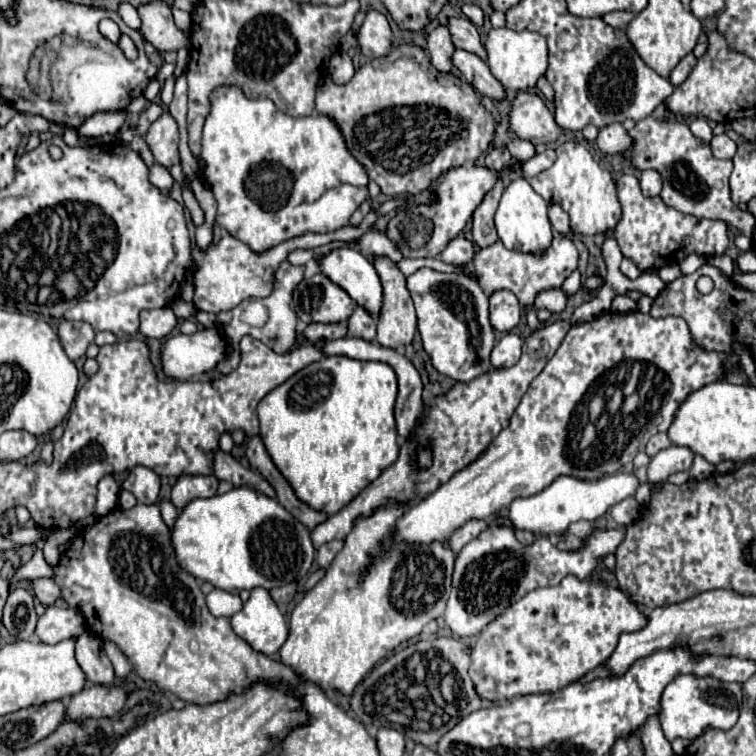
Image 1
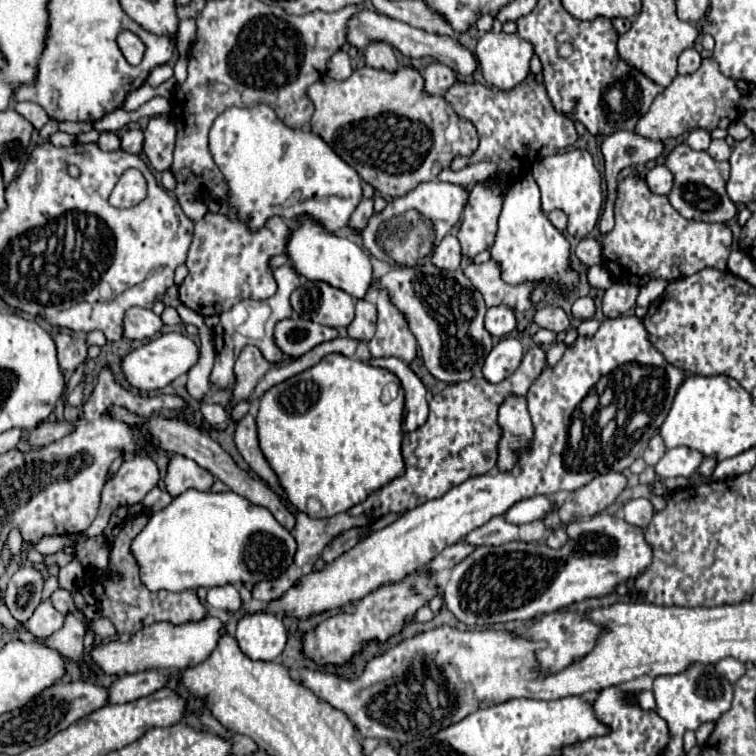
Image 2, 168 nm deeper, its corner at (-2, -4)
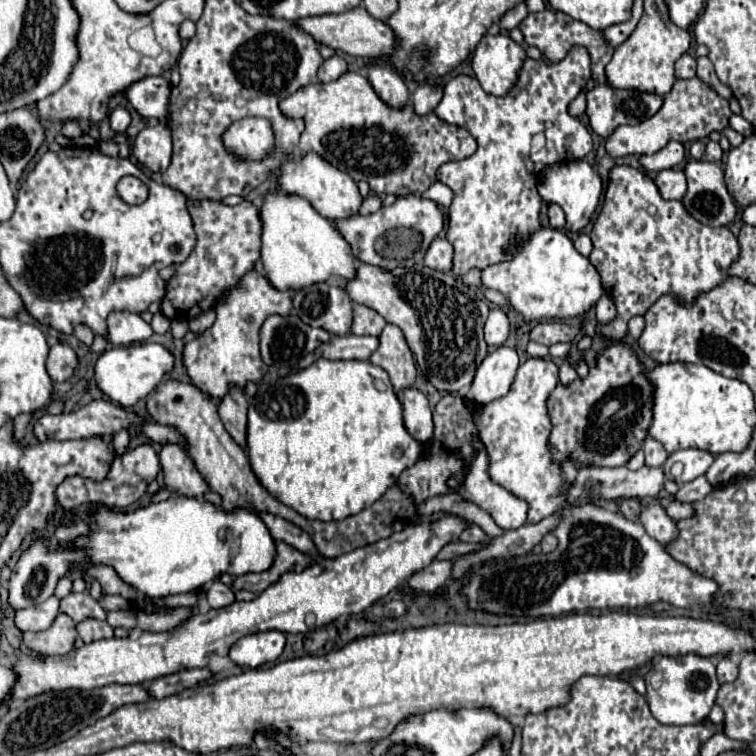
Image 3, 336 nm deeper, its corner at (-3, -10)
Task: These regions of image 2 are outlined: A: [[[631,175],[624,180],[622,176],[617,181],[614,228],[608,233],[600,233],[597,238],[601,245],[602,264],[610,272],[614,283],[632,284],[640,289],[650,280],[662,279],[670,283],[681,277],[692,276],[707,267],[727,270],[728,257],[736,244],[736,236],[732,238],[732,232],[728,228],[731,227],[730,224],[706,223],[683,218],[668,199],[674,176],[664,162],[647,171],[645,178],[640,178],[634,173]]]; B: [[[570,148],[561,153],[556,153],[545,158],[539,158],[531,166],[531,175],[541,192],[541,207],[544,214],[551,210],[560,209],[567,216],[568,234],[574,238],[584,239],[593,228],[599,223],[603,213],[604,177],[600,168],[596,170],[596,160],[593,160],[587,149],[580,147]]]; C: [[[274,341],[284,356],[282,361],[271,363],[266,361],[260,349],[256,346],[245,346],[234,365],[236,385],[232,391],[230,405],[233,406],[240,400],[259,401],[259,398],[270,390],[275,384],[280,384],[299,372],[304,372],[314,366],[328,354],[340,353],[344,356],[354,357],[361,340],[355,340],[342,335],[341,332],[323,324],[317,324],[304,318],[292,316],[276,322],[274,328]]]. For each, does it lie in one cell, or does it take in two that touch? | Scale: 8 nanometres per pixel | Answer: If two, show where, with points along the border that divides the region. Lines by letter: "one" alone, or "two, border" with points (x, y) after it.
A: two, border (645, 178), (647, 185), (652, 191), (667, 195)
B: one
C: two, border (340, 334), (327, 341), (317, 343), (302, 355), (296, 357), (284, 356)

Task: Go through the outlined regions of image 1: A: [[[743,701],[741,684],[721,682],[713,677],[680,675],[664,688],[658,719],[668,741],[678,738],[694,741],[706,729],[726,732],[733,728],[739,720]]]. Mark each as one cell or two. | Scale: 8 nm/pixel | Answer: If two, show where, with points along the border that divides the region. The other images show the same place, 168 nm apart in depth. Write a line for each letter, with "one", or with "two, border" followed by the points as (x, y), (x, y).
A: one

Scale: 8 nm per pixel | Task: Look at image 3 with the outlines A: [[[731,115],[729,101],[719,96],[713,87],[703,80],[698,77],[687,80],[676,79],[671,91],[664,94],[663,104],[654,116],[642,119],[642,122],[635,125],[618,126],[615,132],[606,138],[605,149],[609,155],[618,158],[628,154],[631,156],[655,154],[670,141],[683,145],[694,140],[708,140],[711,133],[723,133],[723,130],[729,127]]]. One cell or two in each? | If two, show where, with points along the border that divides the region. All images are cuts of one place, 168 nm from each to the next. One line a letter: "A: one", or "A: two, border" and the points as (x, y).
A: one

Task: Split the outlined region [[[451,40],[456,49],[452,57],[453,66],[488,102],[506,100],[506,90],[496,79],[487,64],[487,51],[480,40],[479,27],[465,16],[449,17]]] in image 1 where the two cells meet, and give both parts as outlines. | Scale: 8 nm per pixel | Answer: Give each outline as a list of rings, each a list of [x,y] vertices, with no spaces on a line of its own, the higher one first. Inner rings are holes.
[[[465,16],[449,17],[447,27],[450,28],[451,40],[456,48],[474,53],[480,60],[487,61],[487,51],[480,40],[479,27]]]
[[[456,48],[452,57],[453,66],[463,74],[463,80],[467,81],[488,102],[502,102],[506,100],[506,90],[502,83],[496,79],[487,64],[474,53]]]

